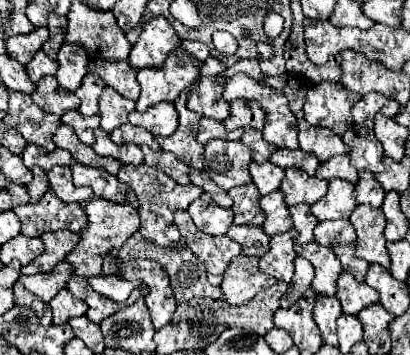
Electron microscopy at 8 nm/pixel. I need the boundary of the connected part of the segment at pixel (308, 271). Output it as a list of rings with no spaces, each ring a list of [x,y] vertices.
[[[298,257],[298,259],[294,261],[294,265],[296,265],[296,273],[294,273],[294,277],[292,277],[292,283],[288,285],[288,293],[286,293],[286,295],[282,297],[282,301],[280,301],[280,307],[282,307],[282,309],[292,307],[292,305],[310,289],[310,283],[312,283],[312,279],[314,279],[314,267],[312,267],[310,261]]]

